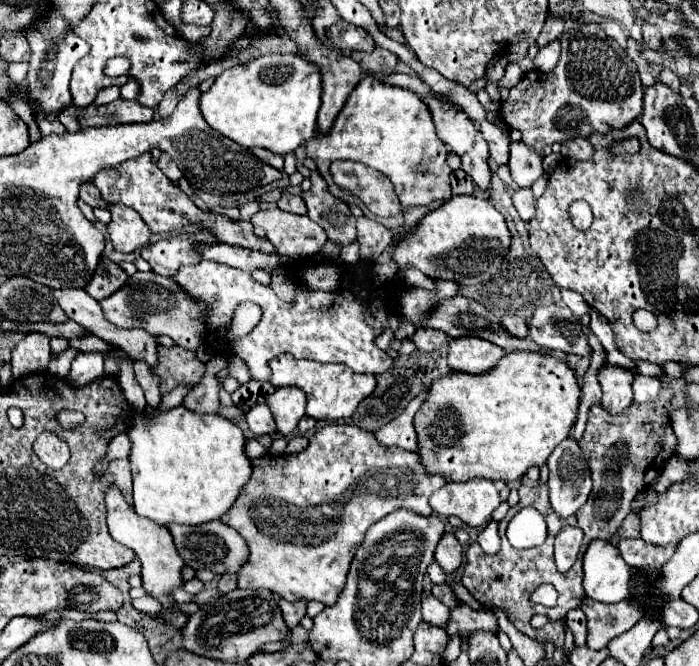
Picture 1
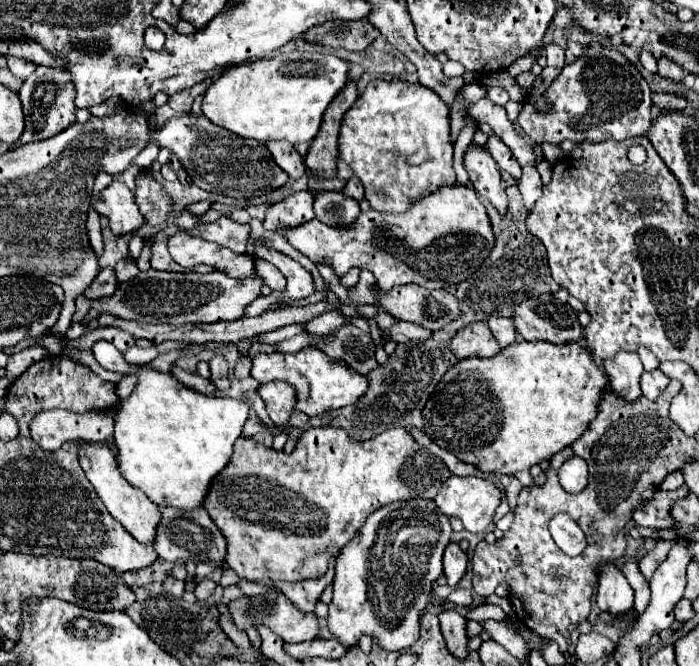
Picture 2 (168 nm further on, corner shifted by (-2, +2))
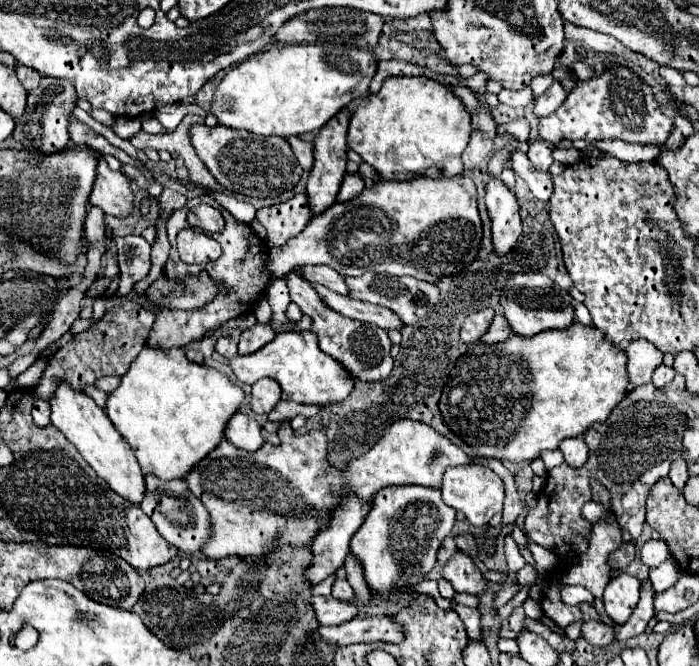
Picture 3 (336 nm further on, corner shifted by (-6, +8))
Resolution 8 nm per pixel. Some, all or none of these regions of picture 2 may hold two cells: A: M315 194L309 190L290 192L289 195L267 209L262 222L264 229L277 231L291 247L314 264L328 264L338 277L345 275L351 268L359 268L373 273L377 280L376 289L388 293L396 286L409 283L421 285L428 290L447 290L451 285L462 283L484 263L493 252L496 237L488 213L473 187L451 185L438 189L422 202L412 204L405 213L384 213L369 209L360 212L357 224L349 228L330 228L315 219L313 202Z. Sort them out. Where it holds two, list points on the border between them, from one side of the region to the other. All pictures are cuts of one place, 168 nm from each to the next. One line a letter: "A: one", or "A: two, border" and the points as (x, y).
A: two, border (314, 218), (294, 226), (279, 227), (276, 230)

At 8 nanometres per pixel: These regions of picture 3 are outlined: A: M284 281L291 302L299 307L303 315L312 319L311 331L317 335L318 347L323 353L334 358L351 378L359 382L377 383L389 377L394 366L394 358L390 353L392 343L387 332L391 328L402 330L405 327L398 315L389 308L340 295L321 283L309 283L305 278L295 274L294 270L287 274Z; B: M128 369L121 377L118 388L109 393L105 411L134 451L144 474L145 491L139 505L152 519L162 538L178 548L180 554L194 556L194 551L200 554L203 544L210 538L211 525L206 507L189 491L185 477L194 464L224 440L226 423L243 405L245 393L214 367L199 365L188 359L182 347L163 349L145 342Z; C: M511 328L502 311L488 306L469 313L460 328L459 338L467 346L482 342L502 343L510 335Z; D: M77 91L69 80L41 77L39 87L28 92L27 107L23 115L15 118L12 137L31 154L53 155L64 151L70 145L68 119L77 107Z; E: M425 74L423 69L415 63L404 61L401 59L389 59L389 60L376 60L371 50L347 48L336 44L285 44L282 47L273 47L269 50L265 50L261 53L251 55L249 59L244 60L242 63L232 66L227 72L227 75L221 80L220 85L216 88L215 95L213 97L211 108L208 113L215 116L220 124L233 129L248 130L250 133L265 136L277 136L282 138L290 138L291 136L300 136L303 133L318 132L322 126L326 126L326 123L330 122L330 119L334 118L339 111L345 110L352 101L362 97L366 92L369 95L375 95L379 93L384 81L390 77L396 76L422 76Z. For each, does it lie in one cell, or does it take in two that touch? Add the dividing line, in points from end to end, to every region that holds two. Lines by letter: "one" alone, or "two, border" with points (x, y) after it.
A: two, border (310, 283), (318, 297), (331, 309), (343, 316), (381, 326), (387, 331)
B: two, border (144, 474), (151, 473), (160, 478), (167, 479), (184, 479)
C: two, border (497, 310), (486, 330), (479, 337), (479, 341)
D: one
E: two, border (379, 60), (371, 78), (368, 91)

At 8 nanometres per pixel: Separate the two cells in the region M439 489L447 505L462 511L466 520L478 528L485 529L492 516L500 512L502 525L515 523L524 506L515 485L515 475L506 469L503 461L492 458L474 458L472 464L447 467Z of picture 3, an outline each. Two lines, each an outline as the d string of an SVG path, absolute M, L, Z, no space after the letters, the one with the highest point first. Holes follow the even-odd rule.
M492 458L473 459L473 463L490 467L500 479L502 479L505 486L505 500L503 504L502 521L501 524L506 526L508 523L515 523L516 518L520 515L523 509L523 502L520 500L518 491L515 485L515 475L506 469L503 461Z
M473 462L468 465L447 467L439 489L447 505L456 511L462 511L466 520L478 528L485 529L489 526L492 516L503 511L505 486L502 479L490 467Z

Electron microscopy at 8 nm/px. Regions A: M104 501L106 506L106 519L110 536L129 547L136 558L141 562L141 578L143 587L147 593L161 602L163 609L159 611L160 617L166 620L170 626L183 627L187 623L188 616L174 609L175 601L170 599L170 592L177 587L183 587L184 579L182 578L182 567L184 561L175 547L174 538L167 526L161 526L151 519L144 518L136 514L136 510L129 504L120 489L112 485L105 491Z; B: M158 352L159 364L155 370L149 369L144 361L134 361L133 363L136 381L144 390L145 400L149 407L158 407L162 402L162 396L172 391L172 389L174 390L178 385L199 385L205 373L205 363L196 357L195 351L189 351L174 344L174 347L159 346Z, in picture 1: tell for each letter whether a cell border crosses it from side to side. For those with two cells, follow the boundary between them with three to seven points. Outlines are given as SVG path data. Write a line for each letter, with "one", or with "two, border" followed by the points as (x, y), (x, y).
A: one
B: two, border (150, 371), (160, 380), (159, 390), (161, 396)

